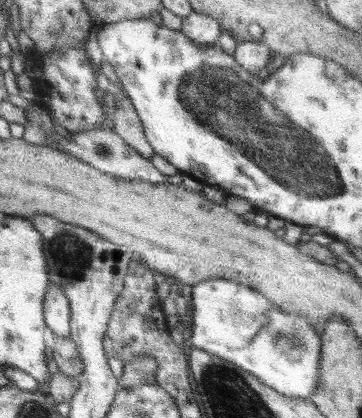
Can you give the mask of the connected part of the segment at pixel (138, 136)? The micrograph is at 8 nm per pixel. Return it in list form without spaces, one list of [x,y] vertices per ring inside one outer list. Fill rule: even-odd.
[[[111,87],[116,98],[116,111],[111,116],[112,129],[138,154],[150,160],[155,152],[147,141],[145,130],[127,93],[118,87]]]

